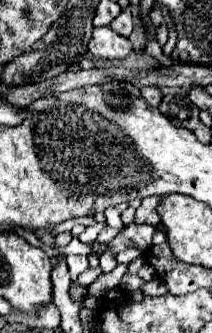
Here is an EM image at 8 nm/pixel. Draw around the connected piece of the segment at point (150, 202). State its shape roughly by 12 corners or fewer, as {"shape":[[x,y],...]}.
{"shape":[[160,195],[146,197],[136,209],[134,223],[158,225]]}

